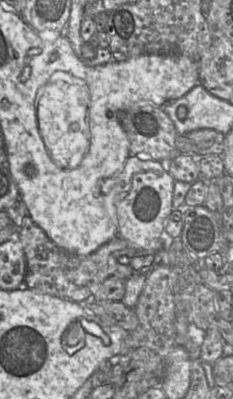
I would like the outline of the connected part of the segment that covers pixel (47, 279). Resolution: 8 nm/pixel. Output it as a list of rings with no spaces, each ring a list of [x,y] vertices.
[[[27,214],[23,224],[18,228],[17,239],[22,245],[26,260],[24,286],[77,303],[83,303],[89,298],[93,298],[96,286],[108,277],[113,276],[126,281],[132,275],[148,275],[162,261],[161,252],[146,252],[136,249],[119,236],[86,256],[67,253],[49,239]]]

